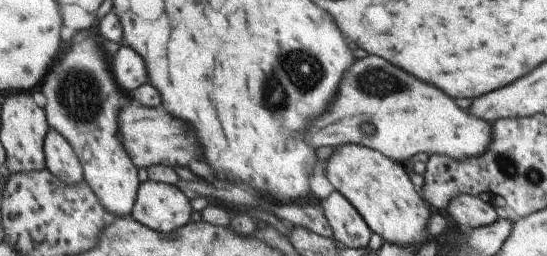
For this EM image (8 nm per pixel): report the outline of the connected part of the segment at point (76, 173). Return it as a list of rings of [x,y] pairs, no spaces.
[[[47,127],[42,149],[45,169],[55,179],[65,185],[77,185],[84,181],[80,161],[76,159],[67,141],[51,127]]]

